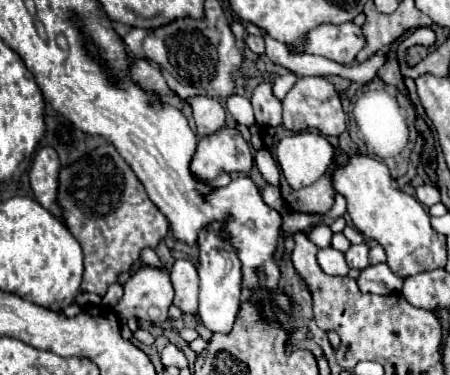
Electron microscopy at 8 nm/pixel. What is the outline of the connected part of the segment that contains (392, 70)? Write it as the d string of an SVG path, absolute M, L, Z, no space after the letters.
M392 53L388 63L378 71L378 77L386 83L386 85L394 85L394 87L400 87L400 91L404 91L404 77L400 73L400 67L398 67L398 61L396 61L396 55Z

